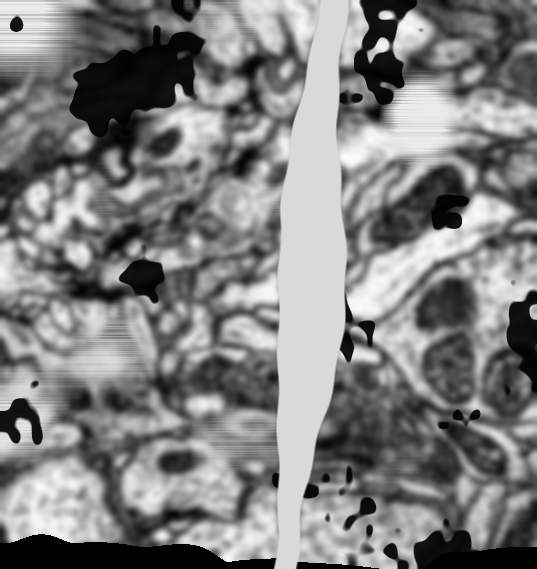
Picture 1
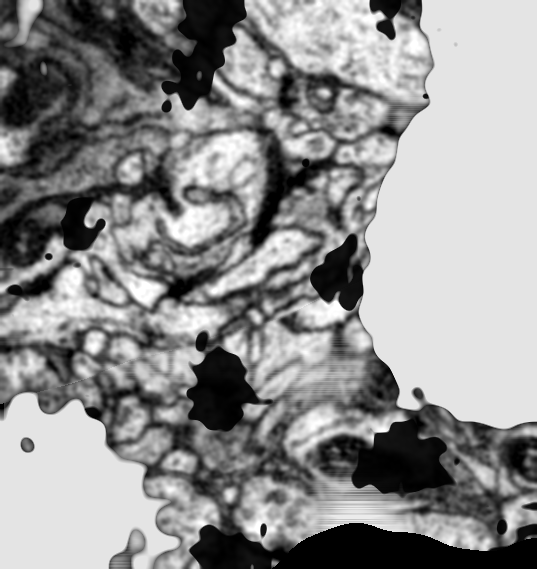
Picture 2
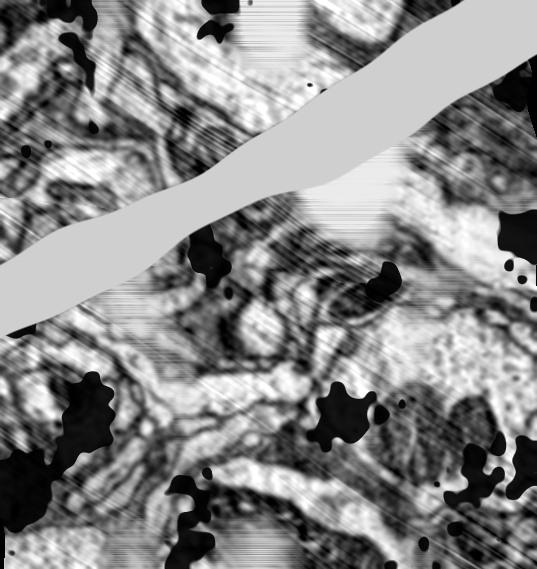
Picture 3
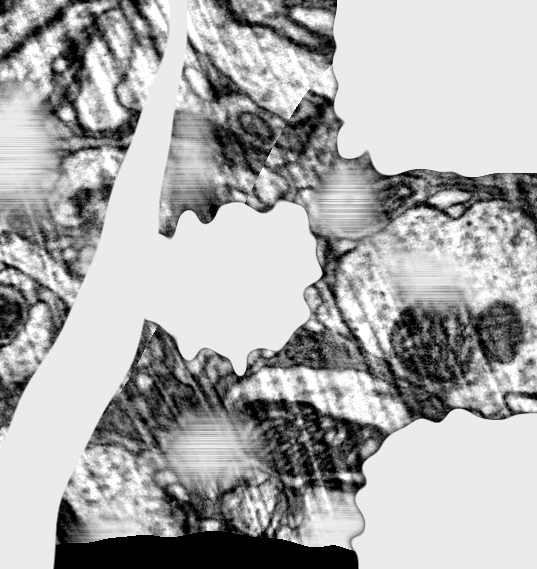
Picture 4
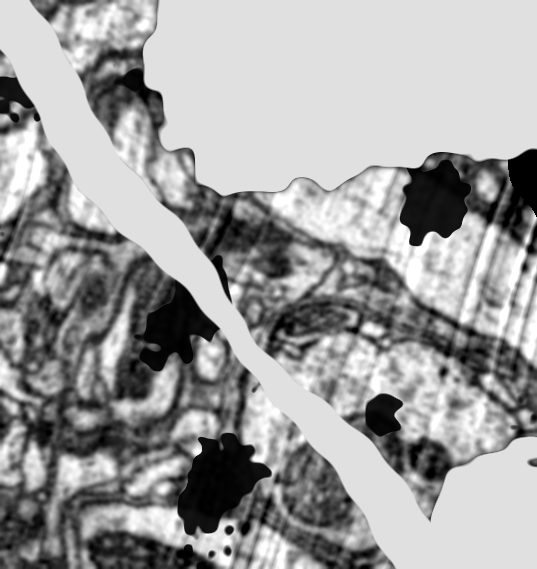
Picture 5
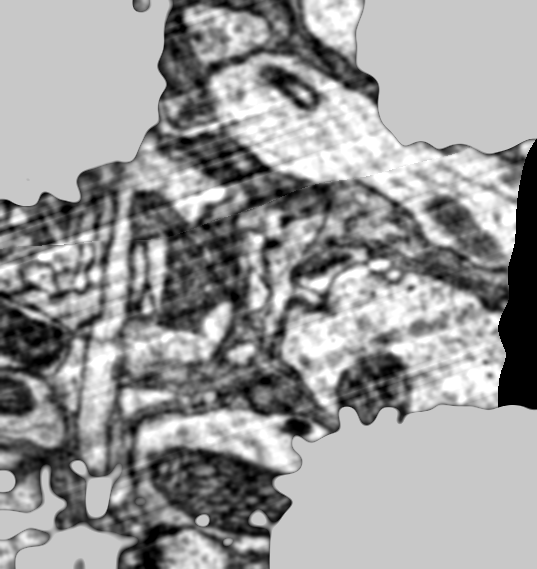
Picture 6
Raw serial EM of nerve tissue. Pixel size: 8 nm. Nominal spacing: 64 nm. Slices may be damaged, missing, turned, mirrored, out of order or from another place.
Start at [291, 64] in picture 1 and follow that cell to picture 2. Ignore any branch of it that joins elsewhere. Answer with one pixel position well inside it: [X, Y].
[325, 91]

